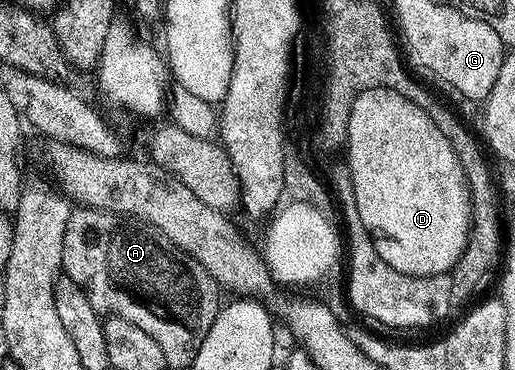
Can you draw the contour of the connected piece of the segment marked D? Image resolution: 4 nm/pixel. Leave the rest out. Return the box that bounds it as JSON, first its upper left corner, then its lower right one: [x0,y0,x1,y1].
[345,90,471,276]

